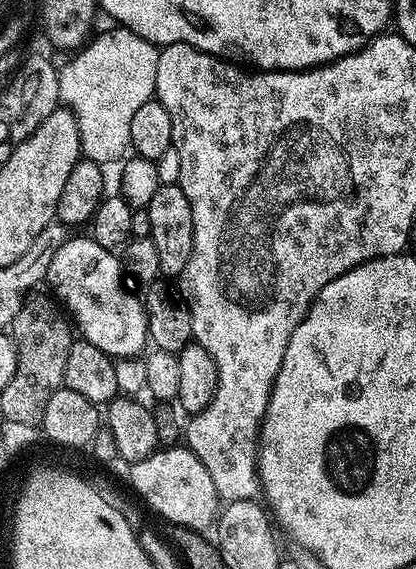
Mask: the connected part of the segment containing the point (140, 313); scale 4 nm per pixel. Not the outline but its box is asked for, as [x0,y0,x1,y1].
[46,235,149,358]

